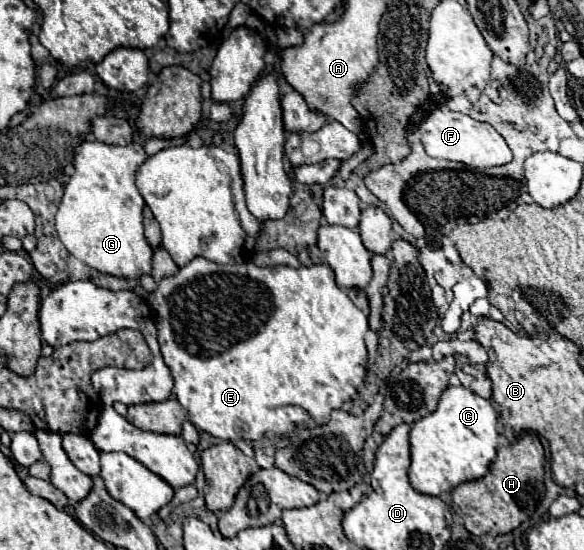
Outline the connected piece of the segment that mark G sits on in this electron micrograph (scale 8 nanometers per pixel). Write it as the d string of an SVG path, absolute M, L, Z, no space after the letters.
M83 141L75 149L75 175L65 185L55 227L67 251L97 271L129 279L139 279L151 271L153 249L143 235L145 201L135 187L135 171L145 159L147 155L139 143L121 147Z

